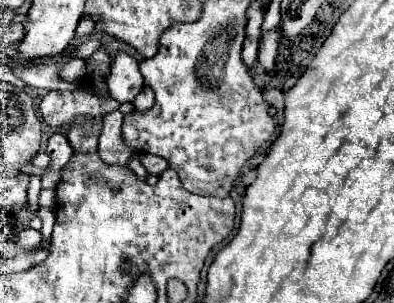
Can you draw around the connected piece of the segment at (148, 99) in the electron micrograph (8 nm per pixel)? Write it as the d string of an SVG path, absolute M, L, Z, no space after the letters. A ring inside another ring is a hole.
M143 88L141 92L139 92L139 96L133 100L133 106L137 108L137 110L149 110L151 106L153 106L153 92L149 90L149 88Z

